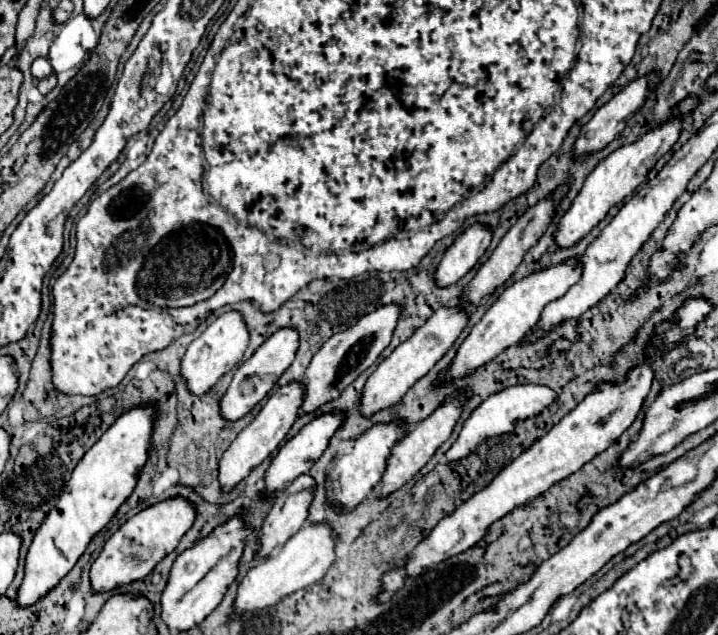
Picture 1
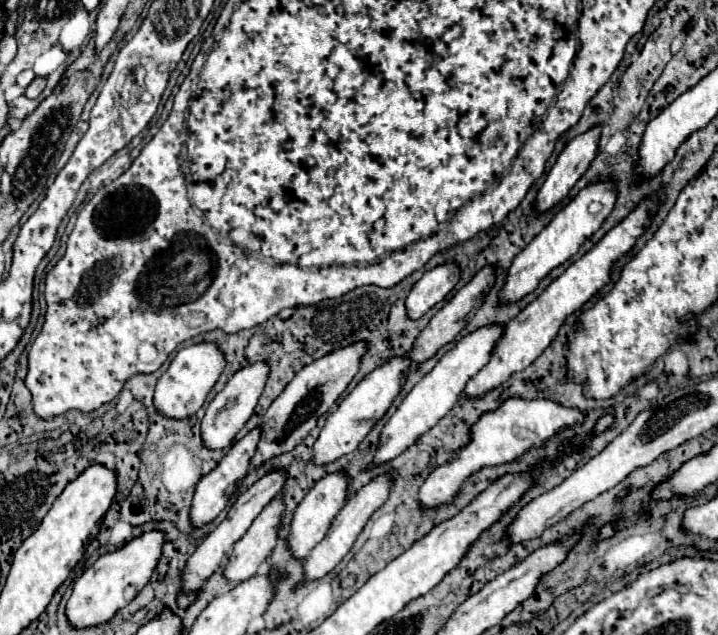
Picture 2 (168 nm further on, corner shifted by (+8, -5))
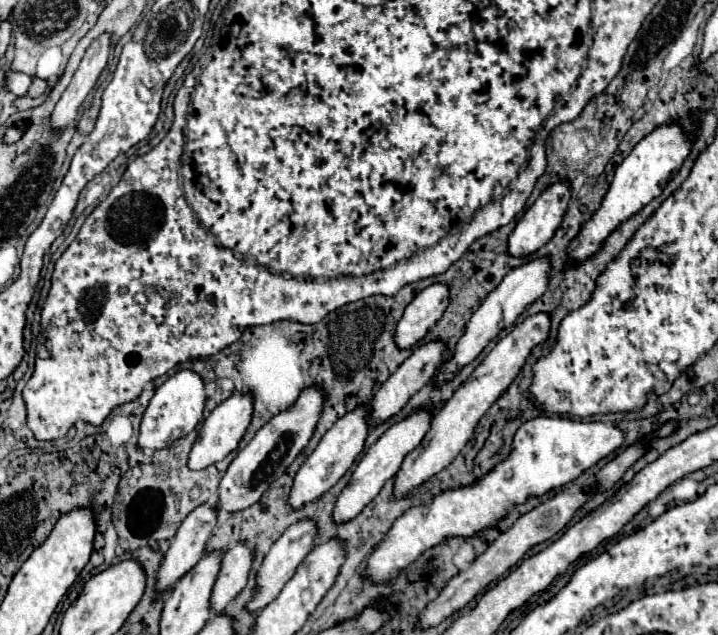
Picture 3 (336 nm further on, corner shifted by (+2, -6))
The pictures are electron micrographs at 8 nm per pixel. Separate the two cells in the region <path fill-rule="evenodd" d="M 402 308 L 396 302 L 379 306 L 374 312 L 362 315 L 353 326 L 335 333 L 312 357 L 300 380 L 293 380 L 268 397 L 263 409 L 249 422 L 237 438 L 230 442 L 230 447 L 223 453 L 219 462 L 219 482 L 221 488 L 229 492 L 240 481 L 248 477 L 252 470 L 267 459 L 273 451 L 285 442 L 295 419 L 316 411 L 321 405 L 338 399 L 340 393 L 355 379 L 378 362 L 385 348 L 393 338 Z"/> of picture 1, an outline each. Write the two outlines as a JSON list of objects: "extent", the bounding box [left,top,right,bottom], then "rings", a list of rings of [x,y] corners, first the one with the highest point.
[{"extent":[298,302,401,416],"rings":[[[396,302],[379,306],[374,309],[374,312],[362,315],[350,328],[335,333],[321,346],[300,378],[306,387],[306,397],[299,408],[298,416],[314,412],[321,405],[338,399],[340,393],[350,383],[355,381],[367,368],[378,362],[379,356],[391,343],[401,311],[401,306]]]},{"extent":[219,380,306,492],"rings":[[[293,380],[278,387],[276,392],[268,397],[263,409],[245,429],[237,434],[237,438],[230,442],[230,447],[223,453],[219,462],[219,482],[222,489],[227,492],[233,490],[255,467],[280,448],[295,419],[299,417],[299,408],[303,405],[305,397],[306,387],[300,380]]]}]

